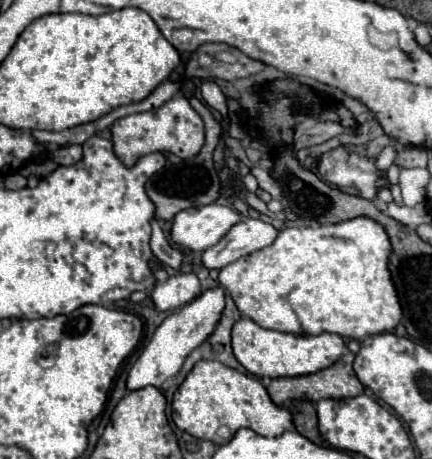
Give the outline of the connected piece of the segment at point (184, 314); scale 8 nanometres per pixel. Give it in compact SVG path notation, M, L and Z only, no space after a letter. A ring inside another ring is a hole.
M211 288L211 290L203 292L201 296L197 296L193 302L189 302L187 306L183 306L181 310L167 316L163 320L163 324L155 330L151 342L141 352L141 356L137 358L133 368L129 370L127 390L139 390L145 386L161 388L161 384L167 378L175 376L181 370L187 354L193 348L197 348L197 344L203 344L209 338L209 332L213 332L213 328L217 326L217 320L221 316L223 308L225 308L225 292L221 288Z

